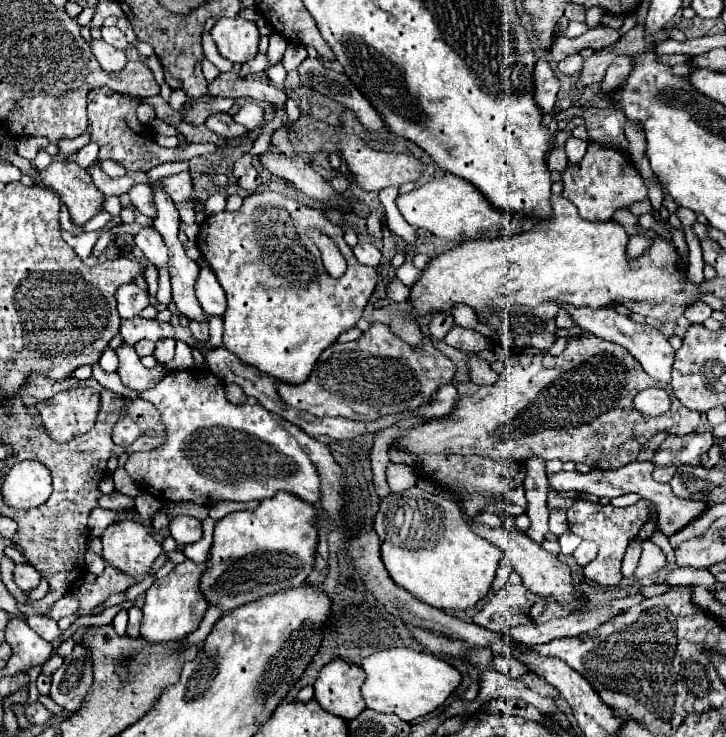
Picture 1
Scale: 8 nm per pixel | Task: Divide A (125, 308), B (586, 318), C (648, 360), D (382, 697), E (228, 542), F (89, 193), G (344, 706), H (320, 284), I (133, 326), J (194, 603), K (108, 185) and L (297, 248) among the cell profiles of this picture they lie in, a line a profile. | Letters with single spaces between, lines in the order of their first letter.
A
B C
D
E
F
G
H L
I
J
K

